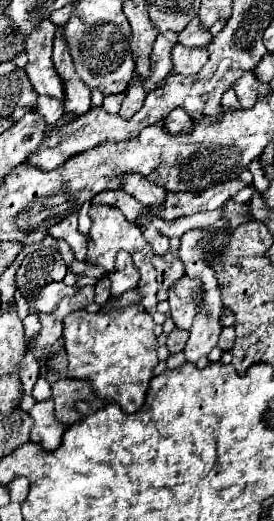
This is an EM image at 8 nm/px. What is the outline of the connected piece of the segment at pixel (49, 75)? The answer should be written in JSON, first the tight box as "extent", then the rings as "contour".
{"extent":[25,19,65,101],"contour":[[[43,19],[25,39],[25,53],[29,57],[29,63],[25,67],[29,81],[33,83],[33,89],[39,95],[53,97],[57,101],[65,101],[65,91],[61,77],[53,69],[53,59],[51,59],[51,47],[53,47],[53,37],[55,37],[57,25],[51,23],[49,19]]]}

